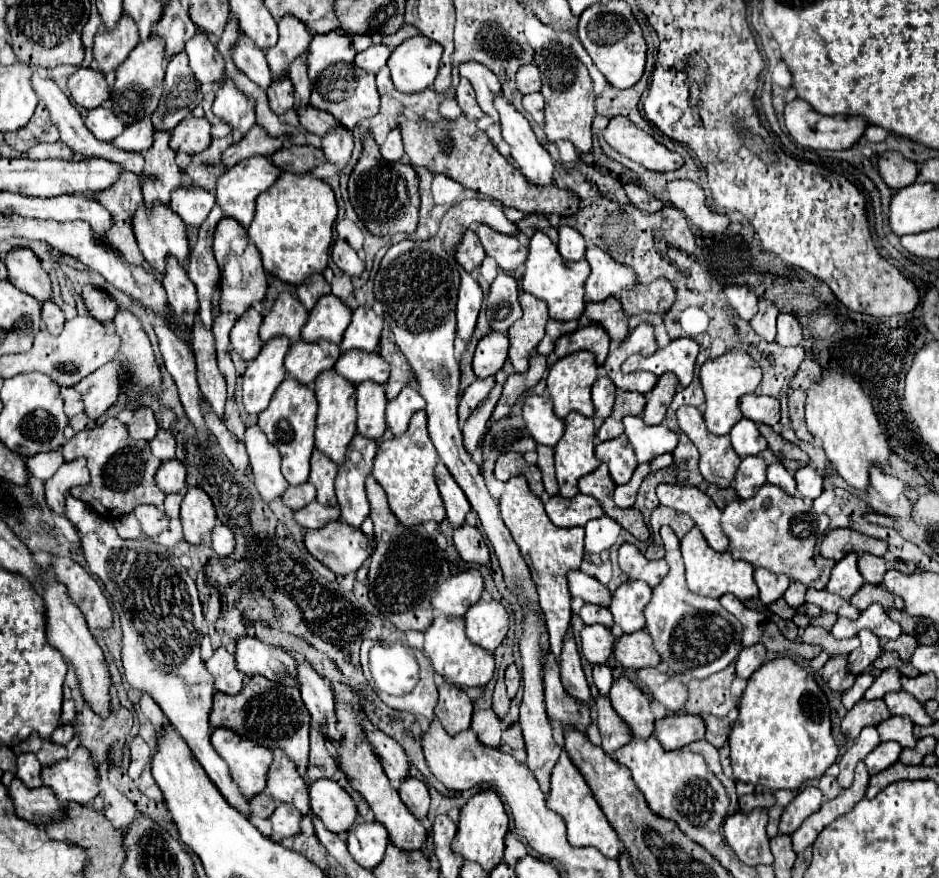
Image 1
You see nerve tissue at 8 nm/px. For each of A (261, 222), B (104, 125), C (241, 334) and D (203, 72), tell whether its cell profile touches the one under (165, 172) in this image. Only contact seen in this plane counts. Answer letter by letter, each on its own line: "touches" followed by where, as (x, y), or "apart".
A: apart
B: apart
C: apart
D: apart

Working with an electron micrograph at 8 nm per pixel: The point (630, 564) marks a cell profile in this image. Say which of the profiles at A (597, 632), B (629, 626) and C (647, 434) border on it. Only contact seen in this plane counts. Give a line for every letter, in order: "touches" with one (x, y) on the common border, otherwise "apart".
A: apart
B: touches (643, 581)
C: apart

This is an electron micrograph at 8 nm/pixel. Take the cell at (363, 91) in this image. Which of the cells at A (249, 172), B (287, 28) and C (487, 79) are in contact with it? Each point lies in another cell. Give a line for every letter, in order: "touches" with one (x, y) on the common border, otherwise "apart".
A: apart
B: touches (308, 45)
C: apart

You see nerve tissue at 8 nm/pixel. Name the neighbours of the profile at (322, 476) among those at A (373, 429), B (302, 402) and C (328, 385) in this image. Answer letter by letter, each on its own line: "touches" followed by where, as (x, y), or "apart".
A: apart
B: touches (309, 464)
C: touches (326, 455)

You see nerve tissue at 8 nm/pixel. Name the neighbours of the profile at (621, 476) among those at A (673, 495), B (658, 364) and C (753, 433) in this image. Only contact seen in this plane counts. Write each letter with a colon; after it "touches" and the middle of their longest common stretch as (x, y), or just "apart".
A: apart
B: apart
C: apart

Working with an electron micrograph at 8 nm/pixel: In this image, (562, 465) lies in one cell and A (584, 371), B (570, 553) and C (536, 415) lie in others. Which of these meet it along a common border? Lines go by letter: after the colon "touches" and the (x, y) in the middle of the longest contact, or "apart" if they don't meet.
A: touches (577, 412)
B: apart
C: touches (562, 435)

